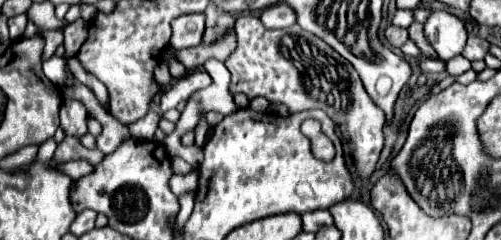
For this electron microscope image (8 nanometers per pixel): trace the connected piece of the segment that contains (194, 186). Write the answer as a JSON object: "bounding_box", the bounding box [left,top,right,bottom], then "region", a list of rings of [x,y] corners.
{"bounding_box":[172,168,199,196],"region":[[[194,168],[186,175],[176,174],[176,178],[172,180],[172,188],[174,188],[174,194],[180,196],[187,192],[196,192],[198,189],[198,177],[199,172],[197,168]]]}

